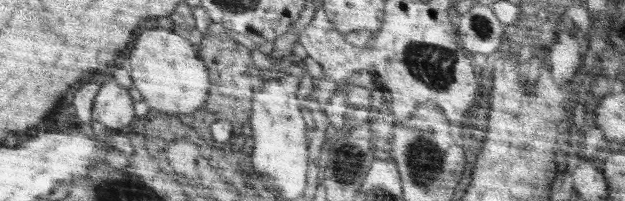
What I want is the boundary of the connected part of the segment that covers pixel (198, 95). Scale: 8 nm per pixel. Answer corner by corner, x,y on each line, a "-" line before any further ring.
170,28
144,30
130,50
125,64
130,68
137,96
152,109
168,114
190,114
210,102
212,81
200,46

